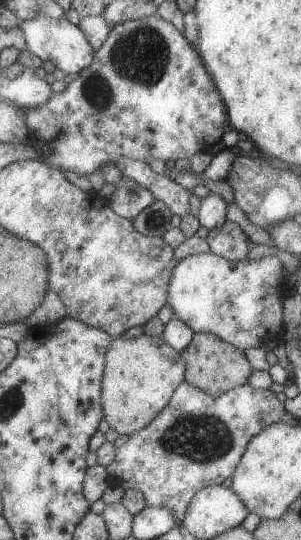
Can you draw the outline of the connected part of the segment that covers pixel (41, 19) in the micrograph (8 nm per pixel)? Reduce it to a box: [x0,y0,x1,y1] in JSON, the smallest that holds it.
[19,16,95,75]

